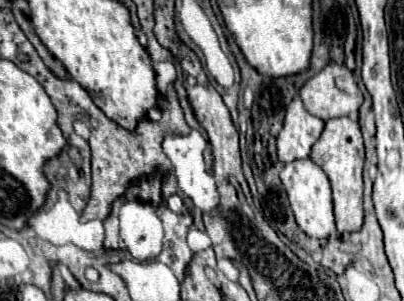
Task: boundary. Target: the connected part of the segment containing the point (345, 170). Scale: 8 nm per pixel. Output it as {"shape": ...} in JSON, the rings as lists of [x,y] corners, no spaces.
{"shape":[[[333,118],[325,122],[325,130],[313,146],[311,160],[323,168],[323,172],[331,180],[333,188],[333,204],[335,204],[335,222],[339,232],[357,232],[363,228],[363,160],[365,160],[365,146],[359,124],[351,118]]]}

